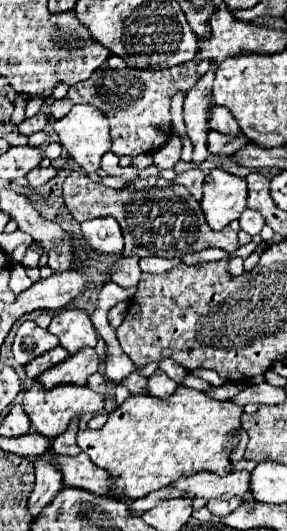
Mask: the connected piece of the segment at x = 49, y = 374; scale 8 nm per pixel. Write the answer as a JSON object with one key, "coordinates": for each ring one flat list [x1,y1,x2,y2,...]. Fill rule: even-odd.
{"coordinates":[[83,347,67,361,47,369,37,381,43,385,43,389,51,389,59,385,85,385,87,377,93,375,97,369,99,369,99,359,95,349]]}

